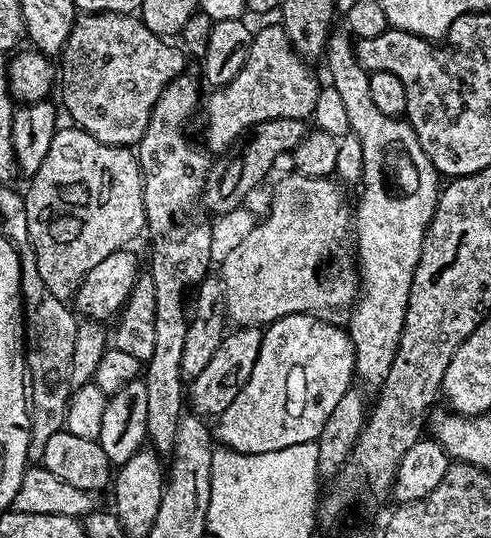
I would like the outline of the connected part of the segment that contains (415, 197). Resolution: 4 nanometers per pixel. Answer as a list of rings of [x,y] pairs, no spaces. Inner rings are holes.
[[[343,29],[337,31],[328,34],[325,48],[327,71],[331,74],[329,83],[337,89],[337,93],[341,93],[351,133],[360,139],[364,153],[361,182],[363,192],[359,195],[359,208],[356,206],[353,211],[353,239],[355,235],[355,243],[359,246],[358,282],[361,284],[361,290],[353,303],[355,312],[351,315],[349,334],[351,344],[355,346],[355,373],[358,382],[378,389],[382,387],[385,377],[389,377],[389,365],[393,365],[393,357],[399,348],[399,338],[403,332],[405,313],[409,305],[411,282],[415,276],[417,261],[421,257],[423,238],[439,204],[441,176],[429,161],[425,149],[421,149],[421,141],[417,141],[417,133],[406,118],[386,115],[381,113],[381,109],[377,109],[377,105],[373,105],[373,96],[369,94],[369,72],[360,65],[359,58],[355,56],[352,36]]]

